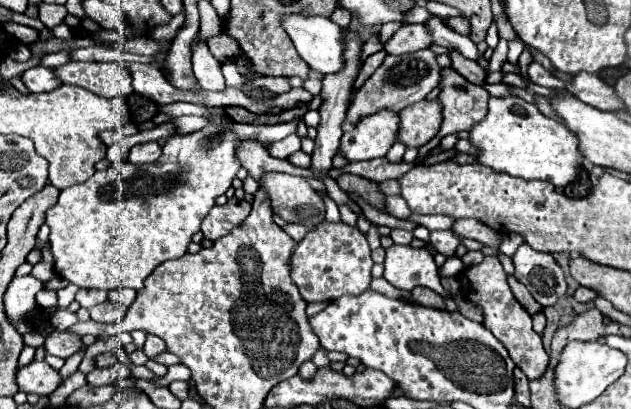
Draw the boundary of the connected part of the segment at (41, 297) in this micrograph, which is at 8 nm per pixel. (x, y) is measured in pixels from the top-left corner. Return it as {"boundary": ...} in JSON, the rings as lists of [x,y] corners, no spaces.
{"boundary":[[[40,289],[36,293],[36,303],[40,307],[56,307],[56,291],[52,291],[52,289]]]}

